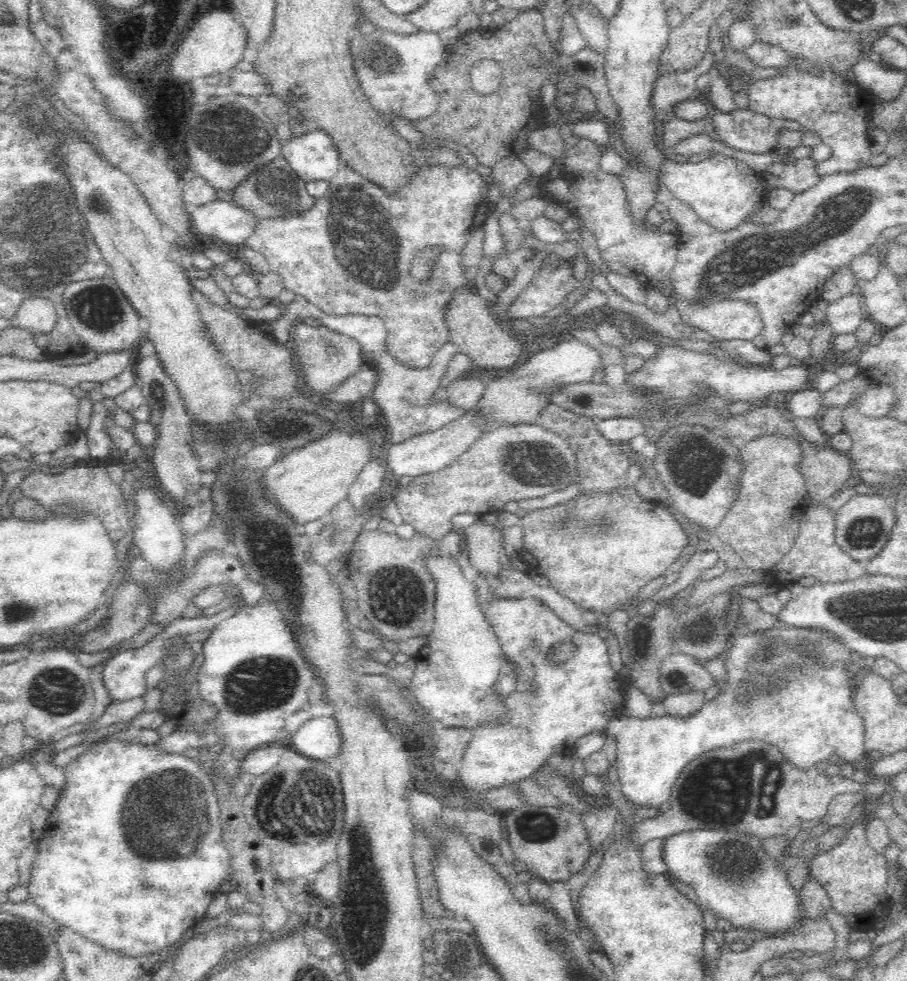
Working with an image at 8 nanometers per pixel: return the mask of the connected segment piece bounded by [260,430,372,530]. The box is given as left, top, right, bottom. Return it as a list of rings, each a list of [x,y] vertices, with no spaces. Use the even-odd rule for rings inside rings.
[[[330,432],[322,440],[312,442],[306,448],[286,452],[280,462],[262,472],[262,488],[276,506],[288,514],[296,526],[306,530],[306,524],[314,520],[328,520],[330,512],[348,498],[348,488],[360,476],[364,466],[372,462],[372,442],[366,434],[358,432]]]

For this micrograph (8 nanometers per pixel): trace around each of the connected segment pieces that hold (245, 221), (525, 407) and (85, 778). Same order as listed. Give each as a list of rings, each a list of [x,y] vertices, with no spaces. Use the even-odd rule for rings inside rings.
[[[214,200],[198,206],[190,216],[190,230],[200,240],[218,238],[222,244],[244,244],[256,226],[256,218],[230,202]]]
[[[576,340],[556,346],[556,350],[540,352],[540,356],[524,360],[514,372],[508,372],[502,378],[492,380],[482,392],[478,404],[470,408],[464,416],[476,416],[480,422],[480,430],[484,434],[494,432],[496,428],[508,428],[518,424],[528,424],[528,426],[540,424],[540,416],[544,408],[552,404],[552,398],[570,384],[588,382],[598,370],[600,358],[602,354],[598,350],[592,350],[590,346],[580,344]]]
[[[108,736],[102,742],[96,742],[88,746],[74,762],[64,768],[64,788],[60,790],[58,802],[54,810],[48,816],[48,824],[44,828],[42,840],[36,844],[36,860],[32,866],[32,880],[28,886],[28,892],[34,900],[34,904],[52,920],[56,920],[60,926],[68,926],[74,932],[82,934],[84,938],[104,946],[110,952],[120,952],[126,958],[140,958],[140,956],[152,956],[160,954],[168,948],[172,948],[176,942],[182,940],[186,932],[196,928],[200,922],[206,920],[208,906],[212,900],[222,892],[222,886],[228,882],[232,858],[228,850],[224,848],[224,834],[220,824],[220,808],[216,800],[216,786],[212,778],[208,778],[198,760],[188,758],[186,754],[168,754],[164,750],[158,750],[152,744],[138,744],[120,740],[114,736]]]

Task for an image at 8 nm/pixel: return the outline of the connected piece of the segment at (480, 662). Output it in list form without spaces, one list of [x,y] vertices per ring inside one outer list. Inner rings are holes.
[[[446,554],[440,560],[428,560],[428,564],[436,572],[436,584],[440,584],[436,588],[436,624],[428,634],[428,644],[414,658],[418,672],[410,690],[442,730],[472,730],[478,722],[500,716],[502,698],[490,696],[490,686],[502,668],[502,646],[480,612],[476,584],[464,578],[460,566]]]

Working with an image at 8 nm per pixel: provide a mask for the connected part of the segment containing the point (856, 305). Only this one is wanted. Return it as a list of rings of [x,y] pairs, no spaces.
[[[858,292],[828,304],[828,322],[830,322],[832,332],[836,336],[854,334],[864,322],[862,310],[864,310],[864,304]]]

